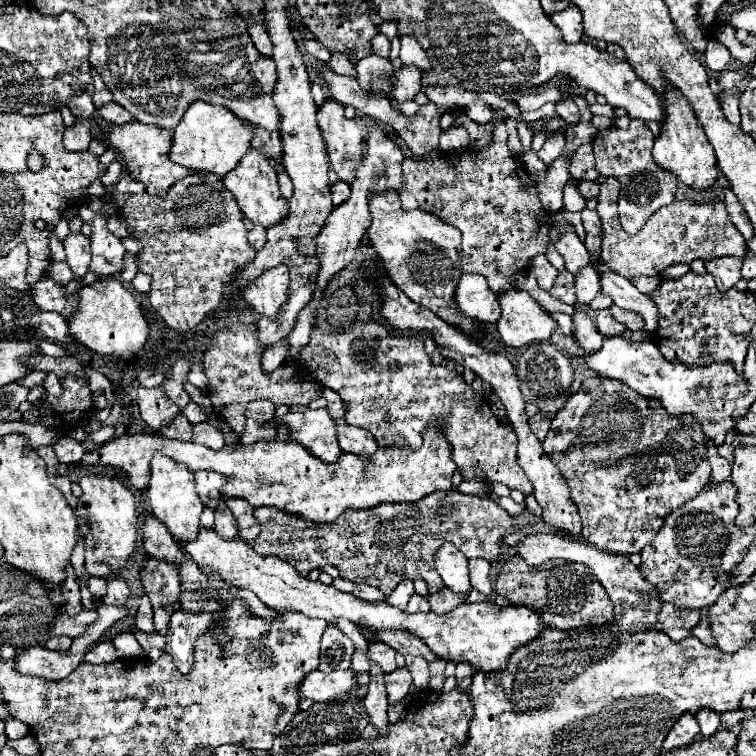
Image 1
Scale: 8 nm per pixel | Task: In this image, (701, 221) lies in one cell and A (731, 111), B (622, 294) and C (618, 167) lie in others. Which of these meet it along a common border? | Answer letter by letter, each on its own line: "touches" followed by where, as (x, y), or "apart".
A: apart
B: touches (616, 273)
C: touches (618, 215)

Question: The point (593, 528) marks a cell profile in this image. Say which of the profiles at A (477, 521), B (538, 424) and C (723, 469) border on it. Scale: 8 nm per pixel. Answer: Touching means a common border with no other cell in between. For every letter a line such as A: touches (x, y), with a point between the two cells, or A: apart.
A: apart
B: touches (547, 430)
C: touches (708, 459)

